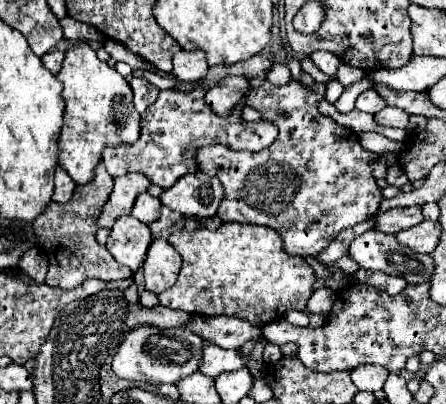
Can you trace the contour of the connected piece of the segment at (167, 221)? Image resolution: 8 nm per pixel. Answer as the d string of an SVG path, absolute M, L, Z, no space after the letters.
M161 206L161 216L159 216L159 220L155 220L155 224L147 224L147 226L149 226L151 234L157 236L157 234L161 234L163 230L171 228L173 224L175 224L175 212L173 212L171 208L167 208L167 206Z

